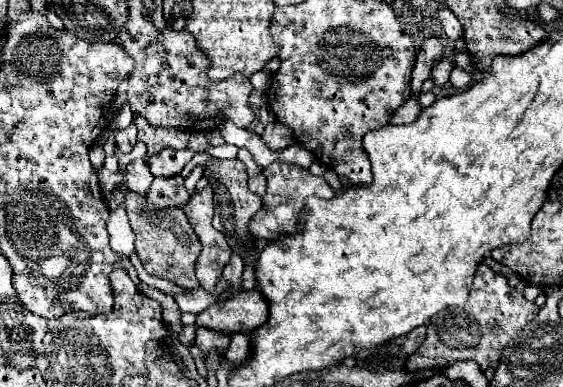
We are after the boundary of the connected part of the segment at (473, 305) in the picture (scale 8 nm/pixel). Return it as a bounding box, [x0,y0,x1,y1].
[408,263,538,371]

